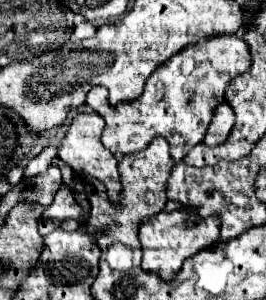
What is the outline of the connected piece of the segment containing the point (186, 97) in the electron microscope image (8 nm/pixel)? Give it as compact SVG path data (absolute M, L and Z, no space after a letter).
M214 36L186 48L186 52L178 52L178 56L172 56L166 64L158 66L146 80L142 96L132 102L114 108L108 104L106 88L92 88L88 106L106 120L102 144L114 156L124 156L146 148L154 136L164 136L170 144L172 158L176 162L182 160L192 146L204 140L216 106L224 102L228 82L246 72L246 68L250 68L246 42L240 36Z

